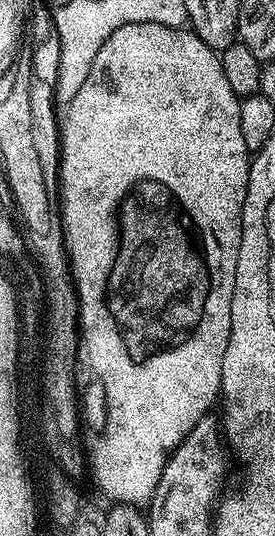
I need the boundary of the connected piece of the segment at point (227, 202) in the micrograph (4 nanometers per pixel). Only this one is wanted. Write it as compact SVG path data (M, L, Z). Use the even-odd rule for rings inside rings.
M132 23L115 29L115 33L103 41L103 49L99 49L95 61L91 61L87 85L75 93L59 123L60 216L73 282L80 299L80 339L89 339L89 355L93 355L97 371L105 375L111 408L109 435L105 435L105 447L101 447L101 455L97 455L97 471L91 479L113 503L148 504L159 485L165 462L198 421L212 412L209 410L213 403L215 407L221 393L223 353L227 353L227 341L231 337L231 297L235 289L235 260L239 257L243 197L247 193L251 162L251 152L243 145L243 133L239 129L240 104L241 99L223 74L220 54L203 45L193 30L158 23Z

